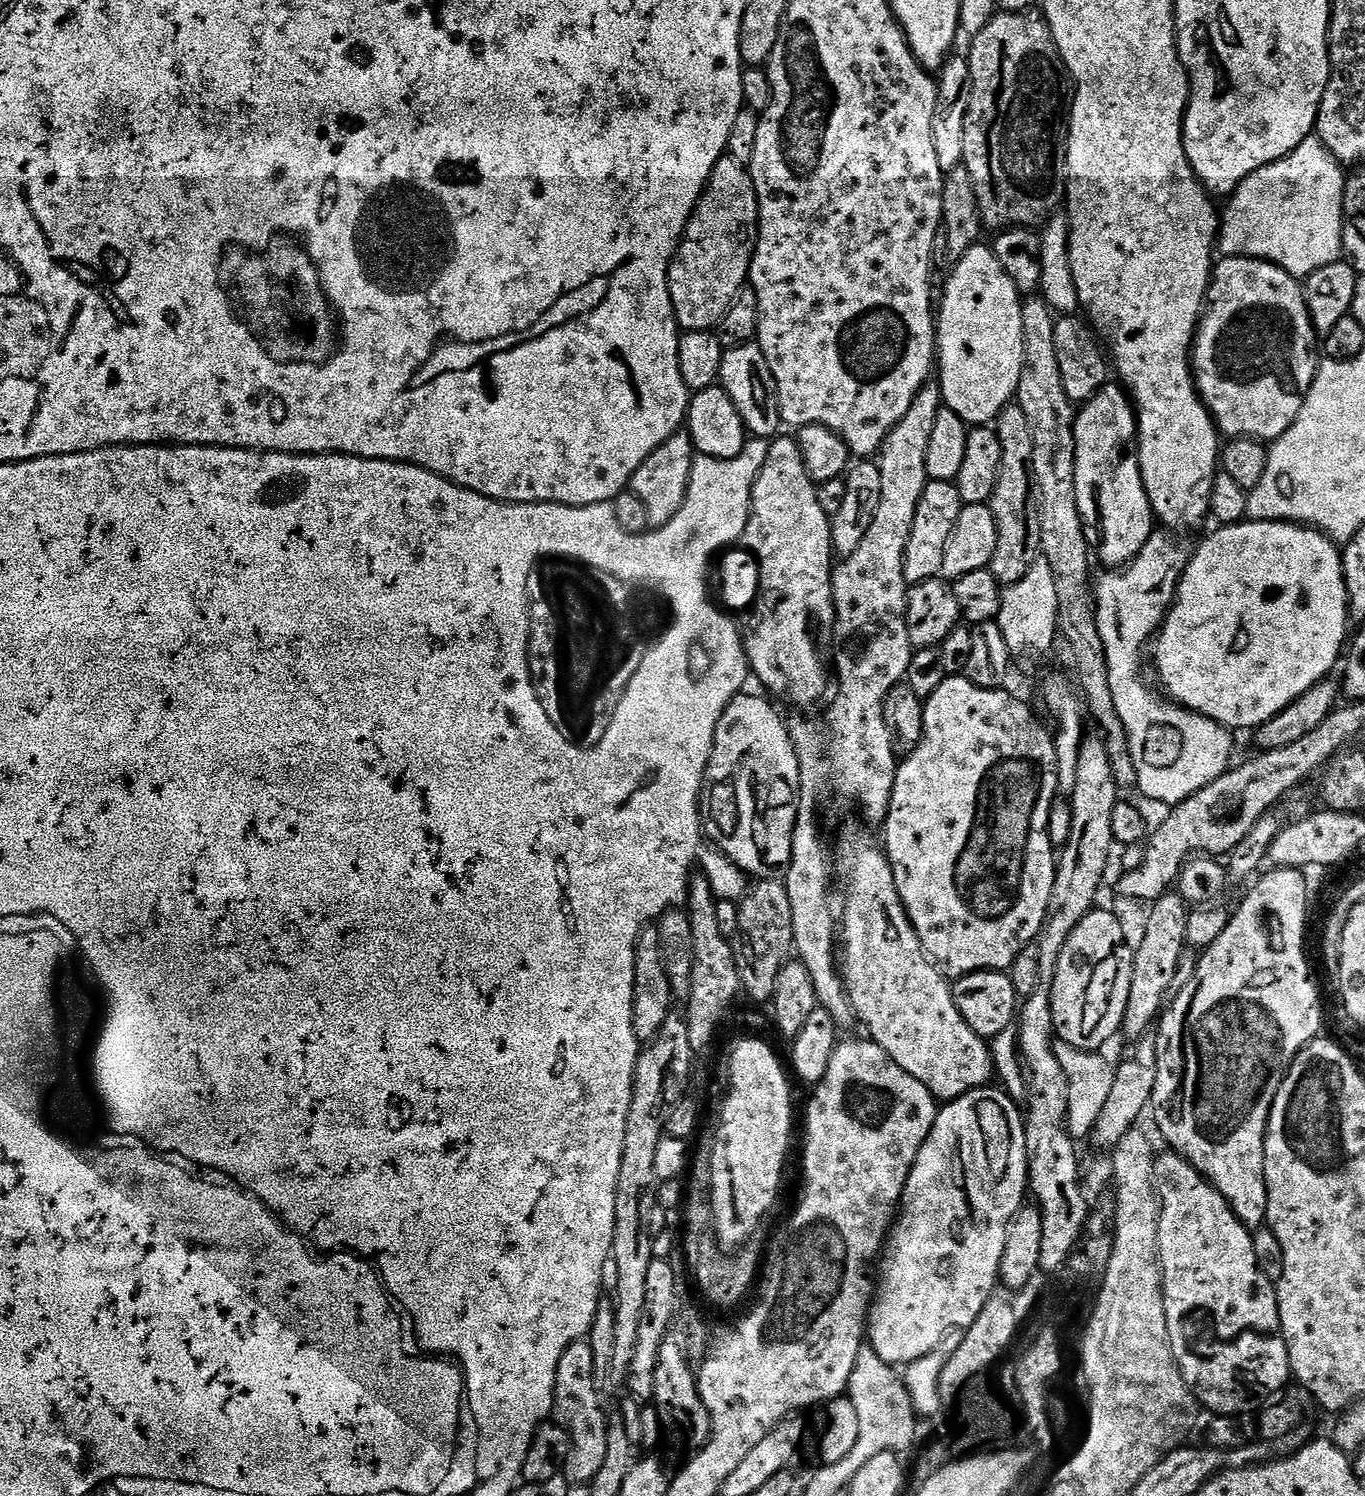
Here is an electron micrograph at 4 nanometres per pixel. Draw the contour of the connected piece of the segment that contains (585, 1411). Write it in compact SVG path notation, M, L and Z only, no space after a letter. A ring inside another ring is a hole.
M587 1339L576 1340L562 1354L555 1376L555 1411L568 1429L572 1438L572 1457L566 1462L564 1472L572 1476L595 1473L606 1462L607 1428L606 1412L600 1409L600 1396L596 1393L598 1375L595 1370L594 1354Z

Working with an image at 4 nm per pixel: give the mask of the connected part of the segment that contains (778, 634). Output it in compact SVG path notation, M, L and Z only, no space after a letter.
M776 438L769 443L766 462L758 474L758 478L752 487L752 512L748 516L748 525L744 527L742 544L745 544L753 552L754 560L759 565L759 591L754 597L754 607L752 612L752 633L743 637L744 650L748 654L748 667L751 675L756 676L772 692L777 692L780 696L789 696L796 704L812 704L815 700L820 700L824 696L824 691L828 688L828 672L824 669L824 660L820 657L820 639L824 636L824 631L833 627L836 619L836 607L832 601L832 573L834 571L834 549L832 547L832 522L829 516L818 506L818 487L815 480L806 470L799 443L795 439L780 440Z

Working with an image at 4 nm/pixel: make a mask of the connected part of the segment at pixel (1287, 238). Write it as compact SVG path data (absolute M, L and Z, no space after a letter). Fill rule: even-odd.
M1315 134L1289 156L1254 170L1222 208L1219 255L1269 260L1297 278L1307 278L1314 270L1337 263L1344 251L1344 172Z

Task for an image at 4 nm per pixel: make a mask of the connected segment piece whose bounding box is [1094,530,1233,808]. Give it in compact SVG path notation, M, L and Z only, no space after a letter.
M1153 531L1152 537L1132 563L1124 569L1103 573L1104 576L1099 580L1097 588L1096 585L1094 588L1096 621L1103 640L1111 697L1114 698L1115 710L1118 711L1123 728L1127 732L1128 751L1135 760L1137 789L1148 799L1166 804L1168 808L1176 807L1195 792L1217 780L1229 769L1233 736L1229 729L1209 716L1190 711L1162 694L1161 698L1158 693L1149 688L1141 676L1144 648L1147 642L1149 645L1164 623L1168 609L1175 600L1177 586L1180 584L1181 574L1184 573L1188 561L1186 552L1184 556L1176 540L1179 539L1163 531Z

